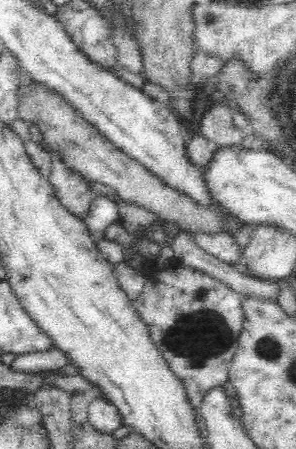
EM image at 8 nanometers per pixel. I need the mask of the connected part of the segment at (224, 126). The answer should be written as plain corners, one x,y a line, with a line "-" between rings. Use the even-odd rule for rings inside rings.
222,105
210,108
200,122
202,135
214,141
220,148
240,147
245,137
245,130
232,124
233,110

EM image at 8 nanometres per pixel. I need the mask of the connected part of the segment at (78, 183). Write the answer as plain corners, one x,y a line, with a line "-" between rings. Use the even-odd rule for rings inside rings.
55,154
52,160
50,183
56,187
56,193
62,201
62,205
70,209
76,217
82,218
88,212
88,207
94,197
86,183
86,179
64,166

